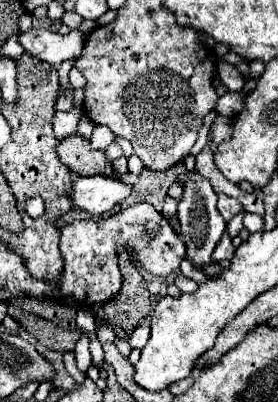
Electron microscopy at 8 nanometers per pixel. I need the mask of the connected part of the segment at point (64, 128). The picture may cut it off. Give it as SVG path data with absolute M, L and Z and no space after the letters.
M74 107L74 109L68 111L68 113L56 111L56 113L54 113L54 119L52 119L54 135L56 135L58 139L66 139L66 137L74 135L80 117L82 117L82 109L78 109L78 107Z

